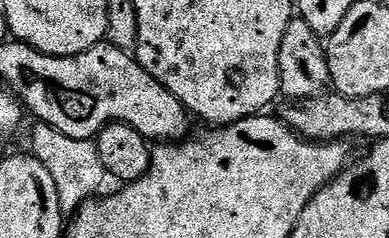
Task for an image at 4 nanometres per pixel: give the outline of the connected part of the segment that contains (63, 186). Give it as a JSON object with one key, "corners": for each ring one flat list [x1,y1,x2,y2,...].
{"corners":[[36,123,34,127,30,151,33,157,39,159,40,163,47,168,47,172,55,181,62,215,71,216,77,212,82,203,96,195,103,182,107,180,96,141,75,140,45,123]]}

